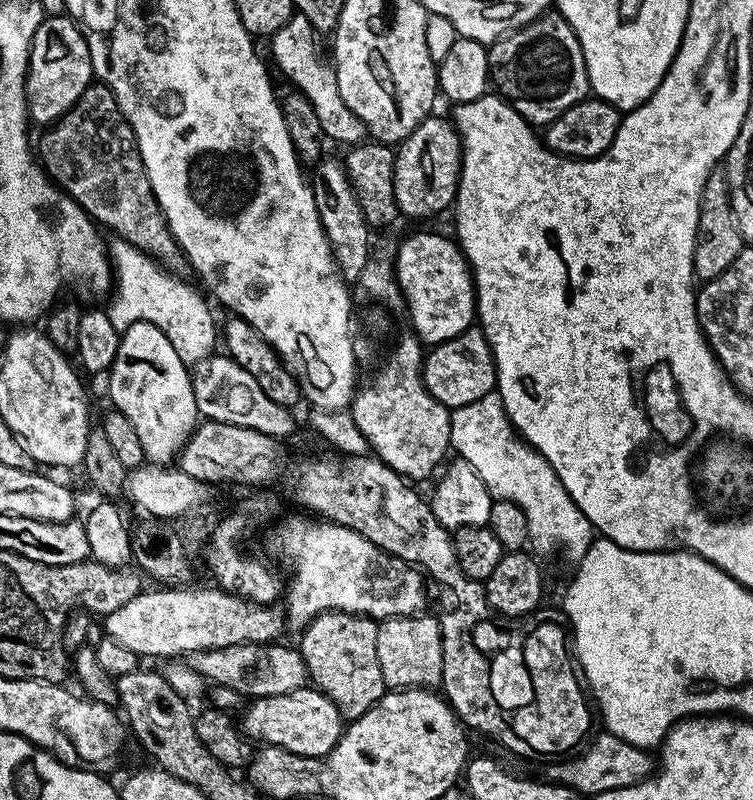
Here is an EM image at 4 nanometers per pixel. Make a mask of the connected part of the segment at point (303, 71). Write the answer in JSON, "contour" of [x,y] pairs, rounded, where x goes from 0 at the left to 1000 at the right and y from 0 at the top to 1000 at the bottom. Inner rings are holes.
{"contour":[[[390,18],[382,24],[380,33],[375,33],[359,46],[361,75],[372,84],[373,93],[388,104],[386,109],[400,115],[412,133],[417,133],[417,143],[422,143],[422,153],[437,176],[448,175],[456,183],[477,180],[486,170],[483,154],[475,148],[475,143],[470,143],[470,138],[465,138],[465,133],[459,133],[459,128],[454,128],[446,86],[433,65],[430,71],[424,49],[426,46],[412,23]]]}

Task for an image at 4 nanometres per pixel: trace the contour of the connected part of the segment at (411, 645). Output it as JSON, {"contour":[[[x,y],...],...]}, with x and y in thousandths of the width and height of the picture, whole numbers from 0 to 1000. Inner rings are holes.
{"contour":[[[554,768],[550,770],[525,770],[517,775],[503,776],[502,788],[502,833],[507,833],[507,848],[511,856],[521,863],[538,860],[583,861],[587,856],[587,793],[584,776],[576,769]]]}

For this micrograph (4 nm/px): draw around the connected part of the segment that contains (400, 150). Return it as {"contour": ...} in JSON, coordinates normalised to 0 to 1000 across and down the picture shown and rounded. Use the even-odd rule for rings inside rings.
{"contour":[[[568,144],[525,186],[523,248],[537,273],[543,270],[547,275],[568,275],[594,260],[596,264],[606,253],[616,189],[604,154],[579,144]]]}

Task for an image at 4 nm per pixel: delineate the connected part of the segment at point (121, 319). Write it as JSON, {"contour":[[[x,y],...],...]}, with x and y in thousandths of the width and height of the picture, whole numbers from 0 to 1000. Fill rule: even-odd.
{"contour":[[[158,298],[150,301],[146,305],[146,329],[151,336],[154,371],[141,385],[146,403],[161,413],[171,410],[178,403],[199,403],[210,408],[220,423],[226,423],[226,433],[231,433],[244,455],[259,458],[272,454],[290,435],[290,400],[287,405],[282,396],[283,381],[239,350],[238,344],[214,335],[201,320],[173,303]]]}

